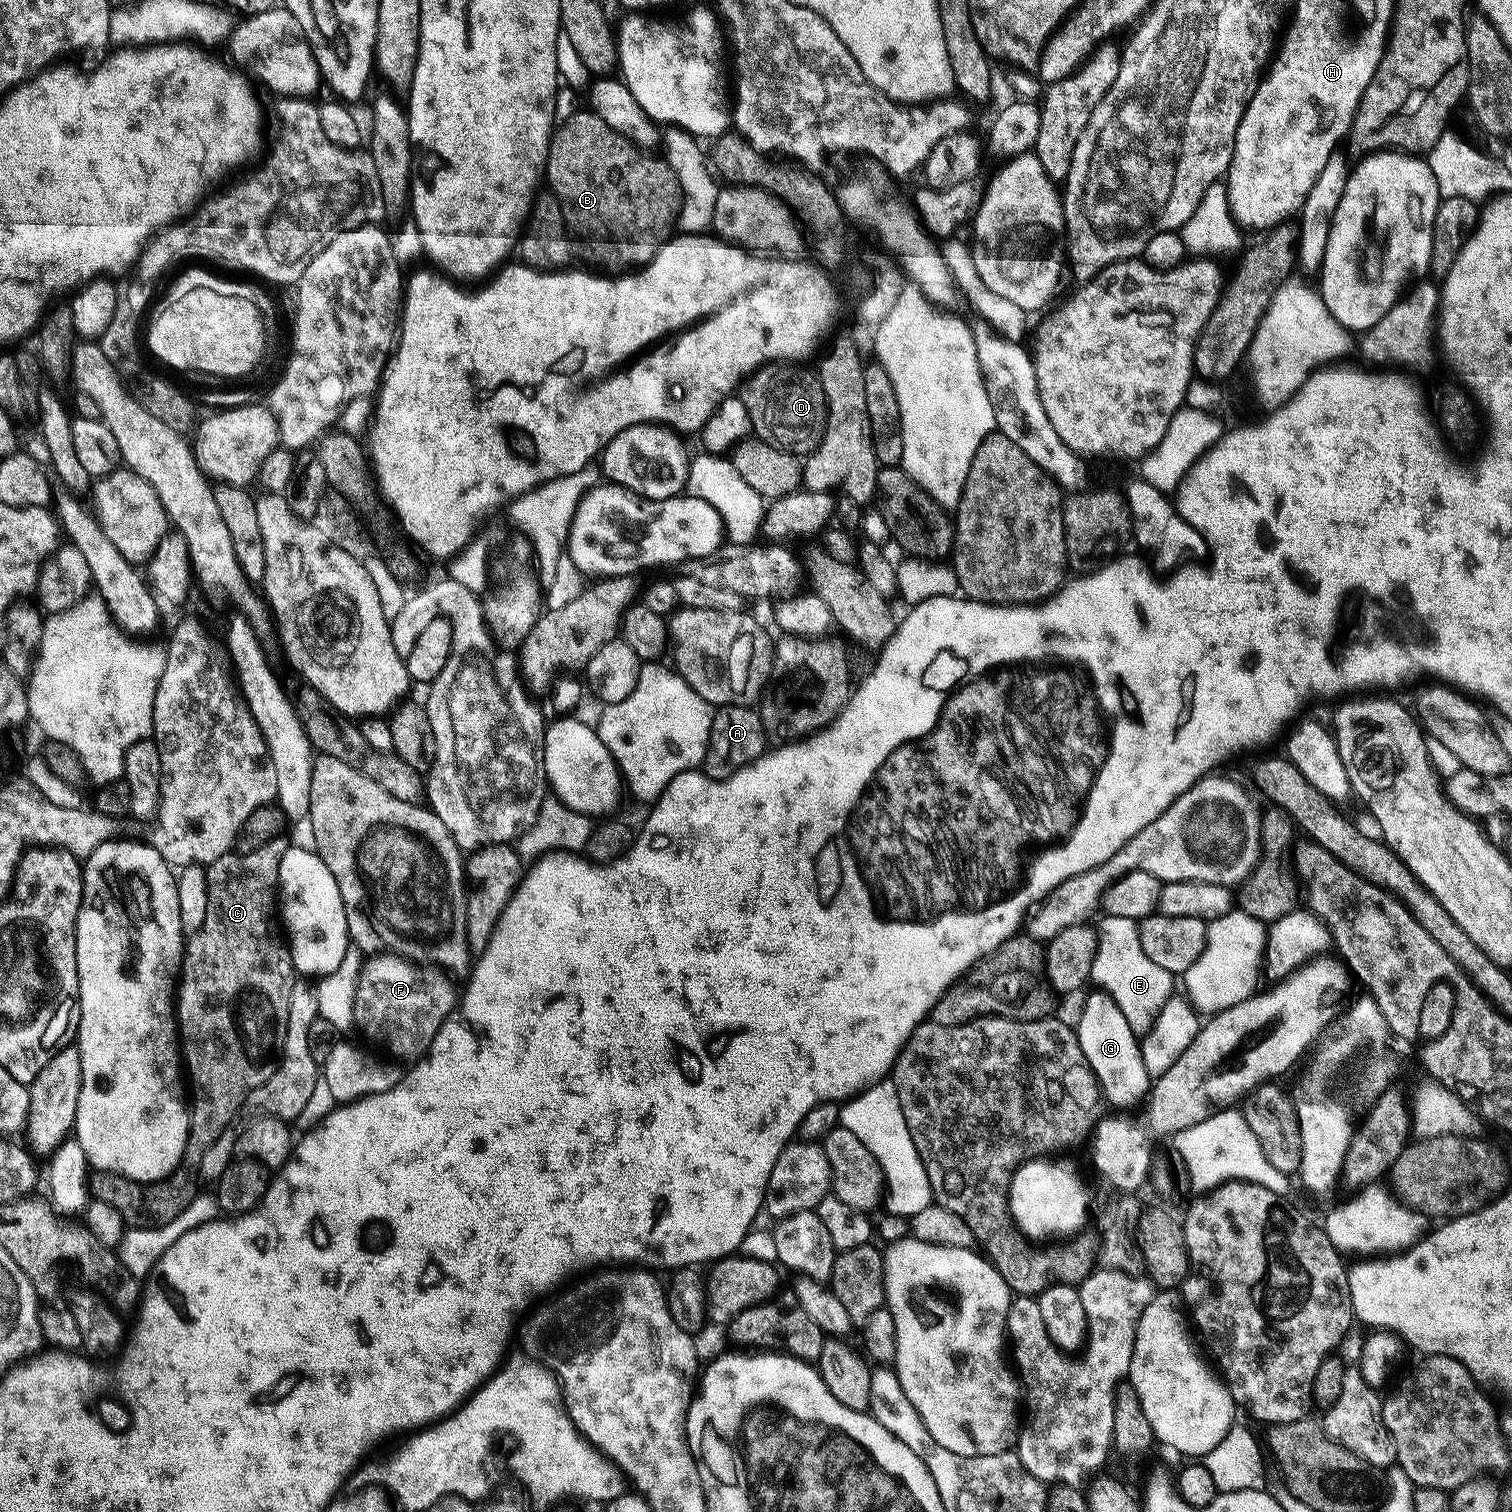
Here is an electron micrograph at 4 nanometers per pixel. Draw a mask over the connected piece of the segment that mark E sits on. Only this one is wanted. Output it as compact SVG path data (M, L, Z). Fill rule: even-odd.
M1101 915L1099 919L1100 924L1096 928L1098 946L1094 954L1091 983L1108 992L1110 998L1118 1002L1118 1010L1122 1010L1126 1022L1130 1022L1130 1030L1134 1030L1136 1037L1142 1038L1155 1022L1165 1001L1174 994L1173 973L1162 970L1162 966L1146 958L1137 921L1106 915Z

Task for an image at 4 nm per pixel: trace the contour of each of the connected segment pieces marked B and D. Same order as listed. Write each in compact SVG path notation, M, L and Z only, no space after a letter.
M583 110L584 112L576 112L564 125L561 123L559 127L552 133L552 142L548 145L548 162L546 165L546 184L553 194L558 198L558 202L562 206L562 214L564 215L564 225L568 227L571 239L577 245L580 244L588 251L588 256L596 264L601 264L604 270L635 270L645 264L648 264L658 254L658 250L665 242L671 240L677 231L677 220L680 214L680 208L683 206L683 188L679 185L678 178L675 176L674 170L666 159L659 155L653 154L651 151L645 150L639 144L633 143L632 140L614 131L610 126L606 126L606 122L602 122L602 118L598 118L591 110Z
M773 362L763 364L756 369L754 375L745 376L739 389L740 401L746 406L746 414L750 414L752 432L755 439L764 440L783 452L793 454L811 454L822 442L822 434L828 421L828 399L822 390L822 382L815 371L812 372L800 362Z

